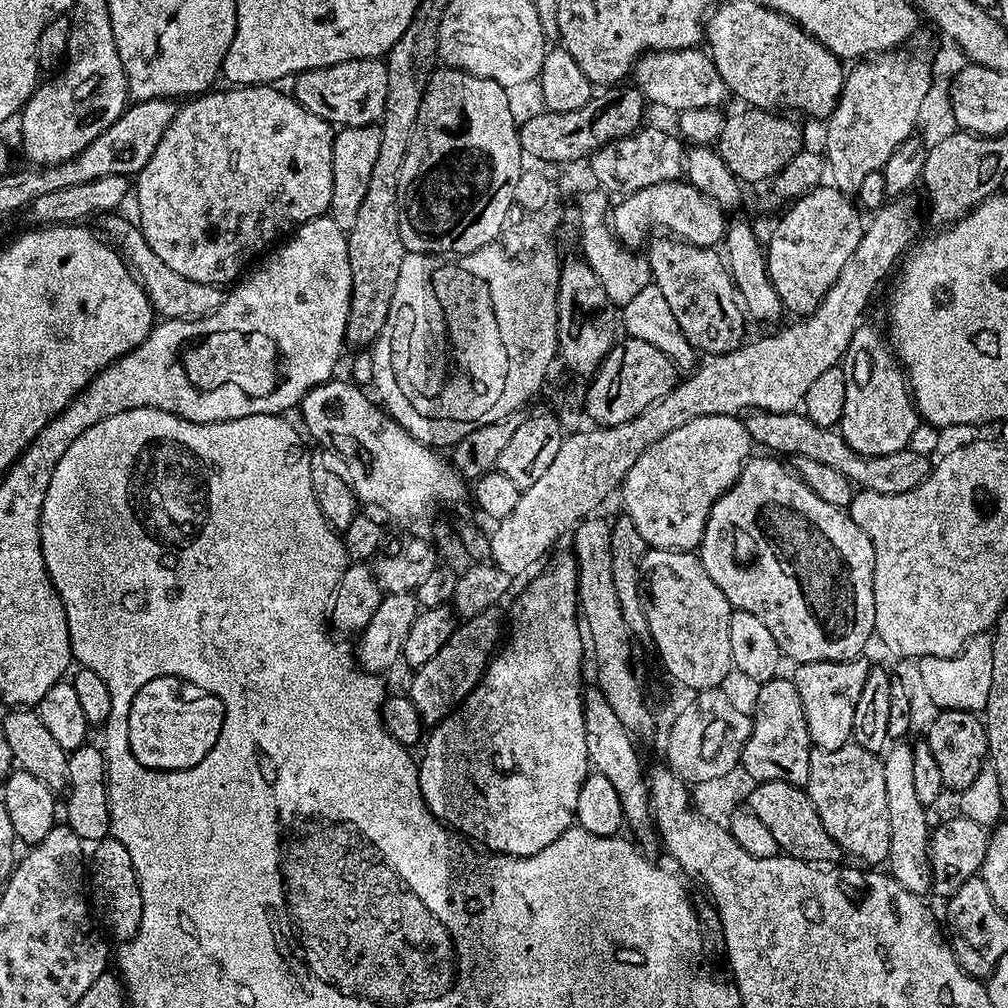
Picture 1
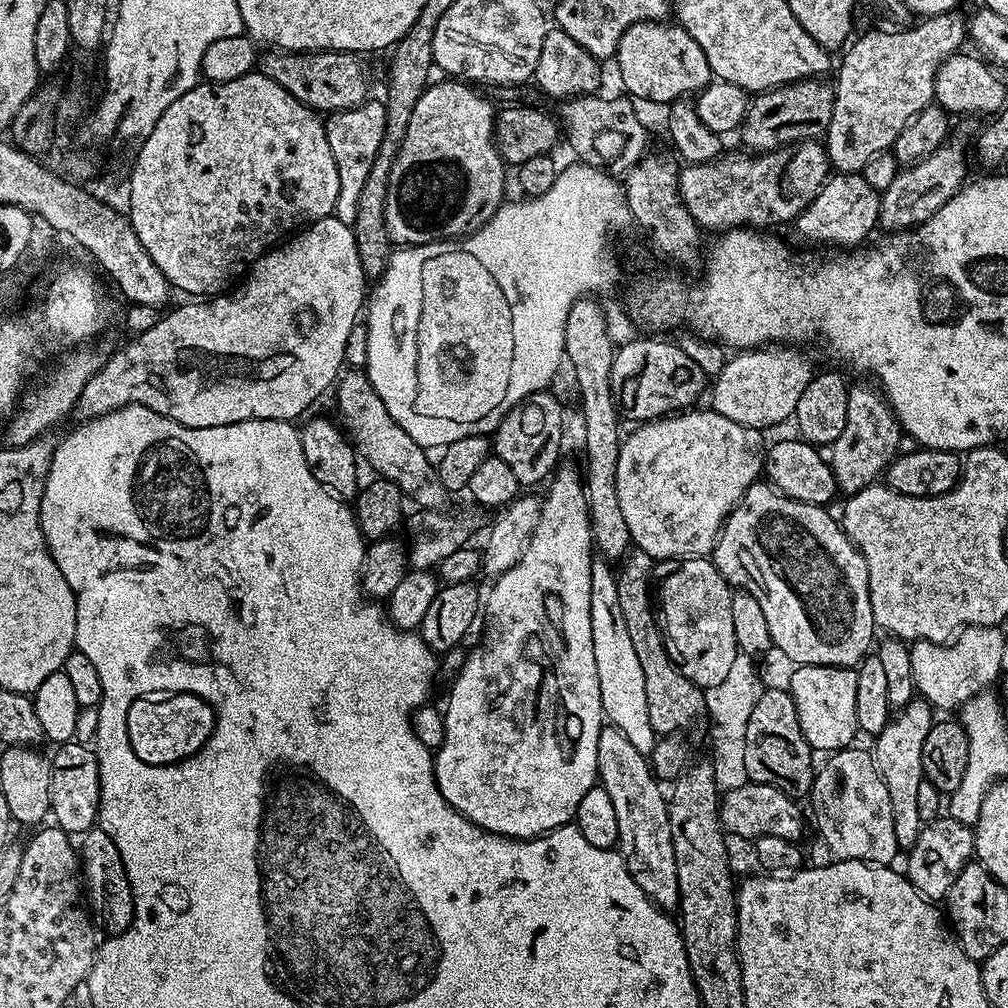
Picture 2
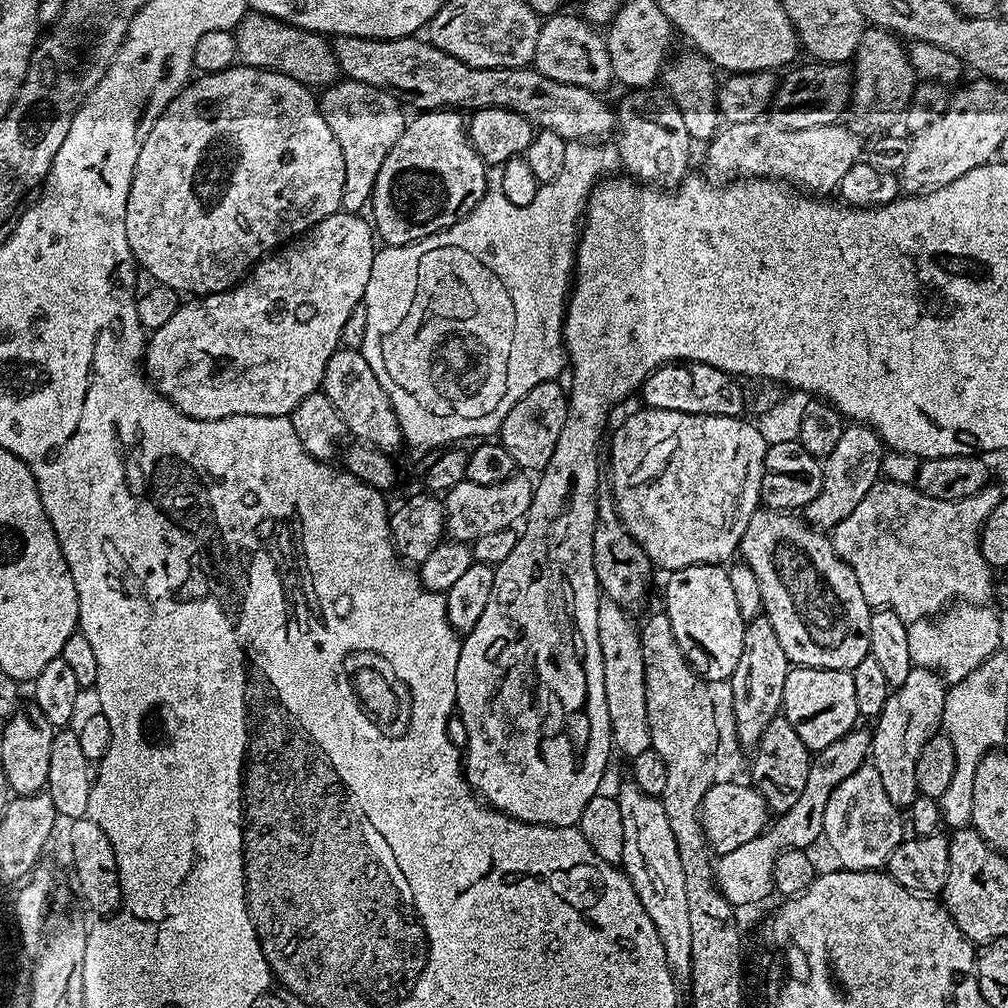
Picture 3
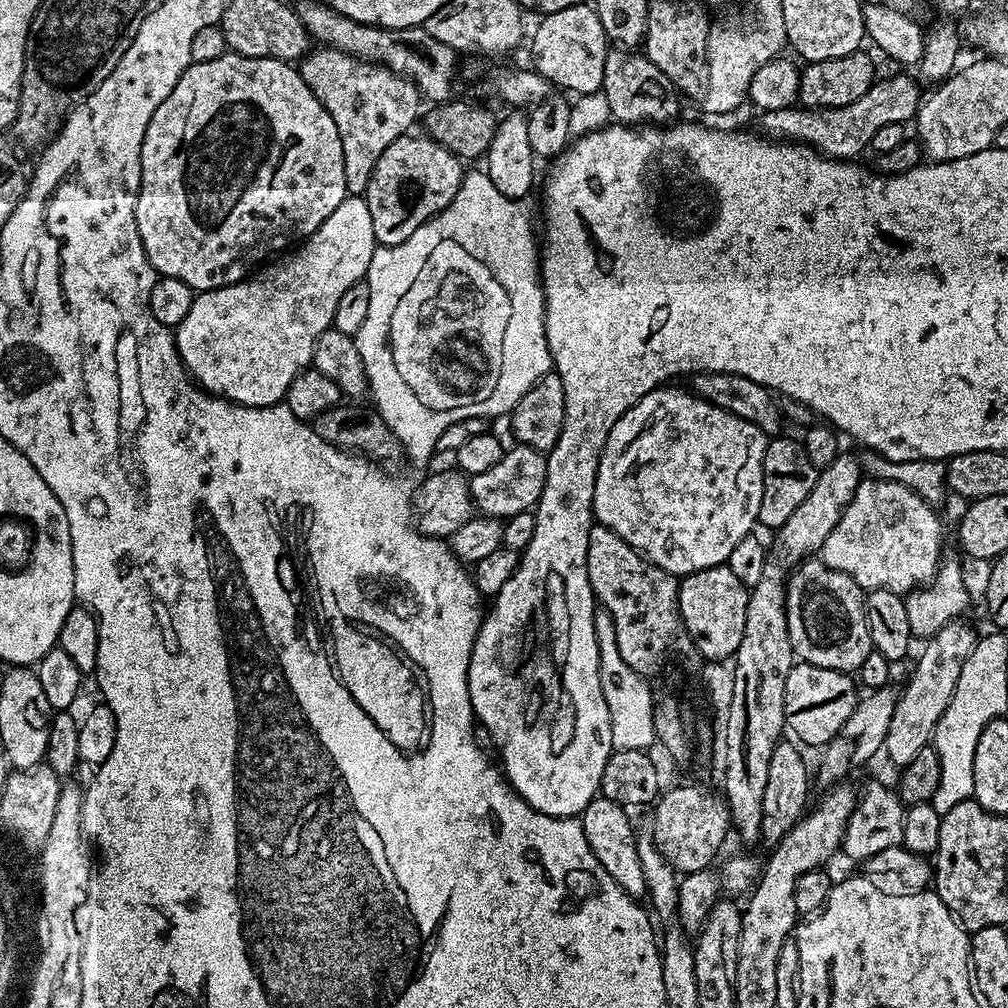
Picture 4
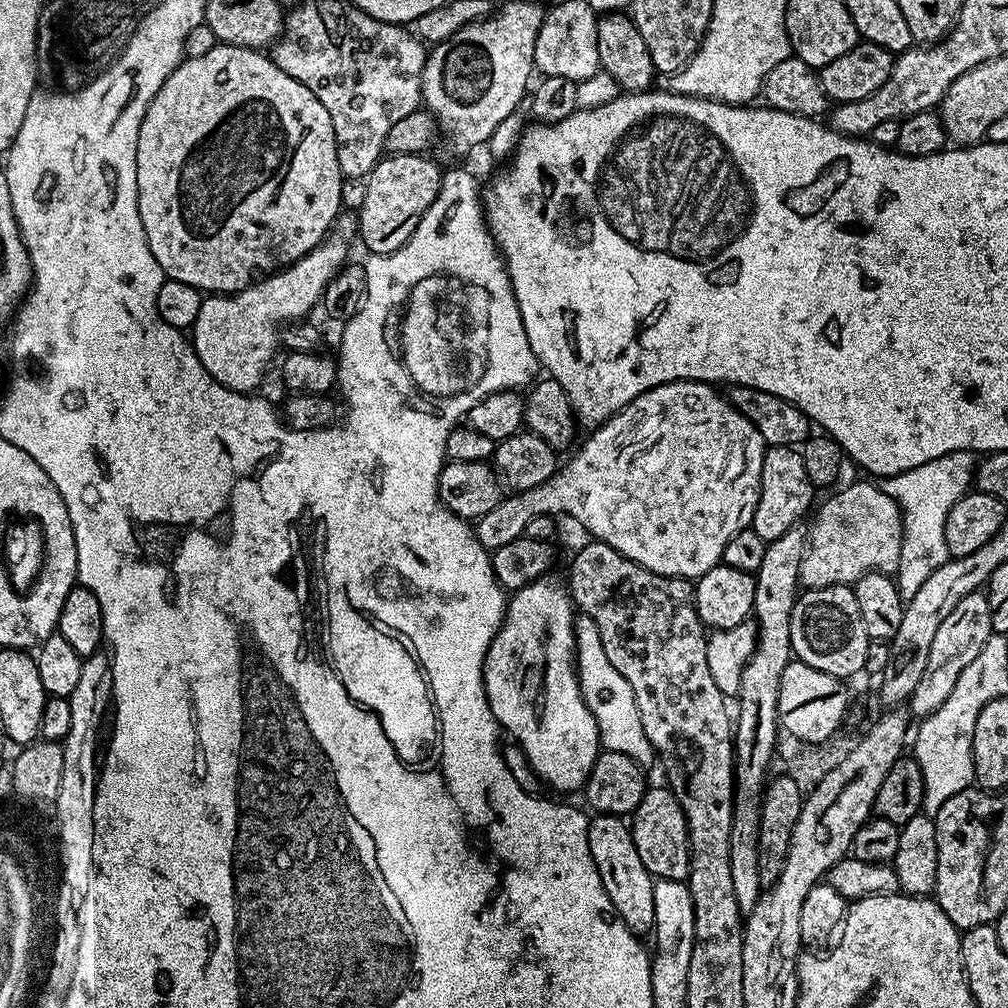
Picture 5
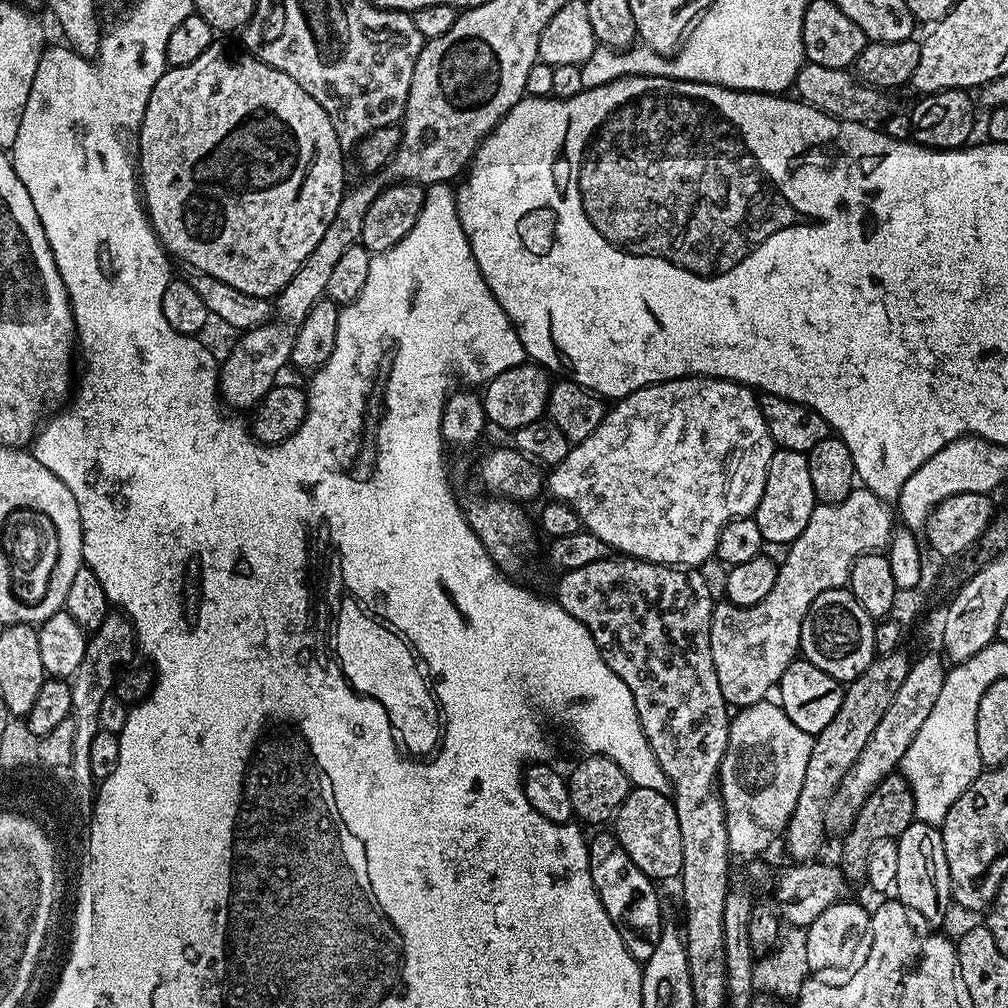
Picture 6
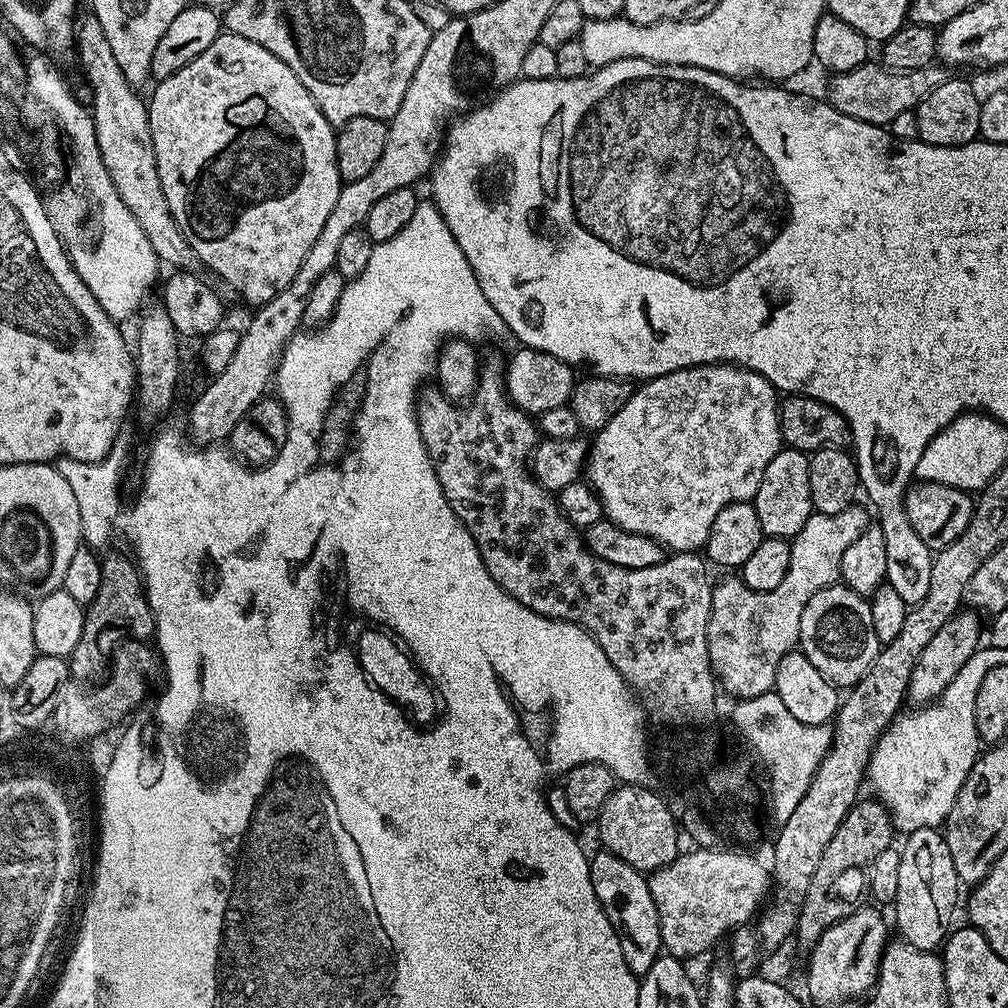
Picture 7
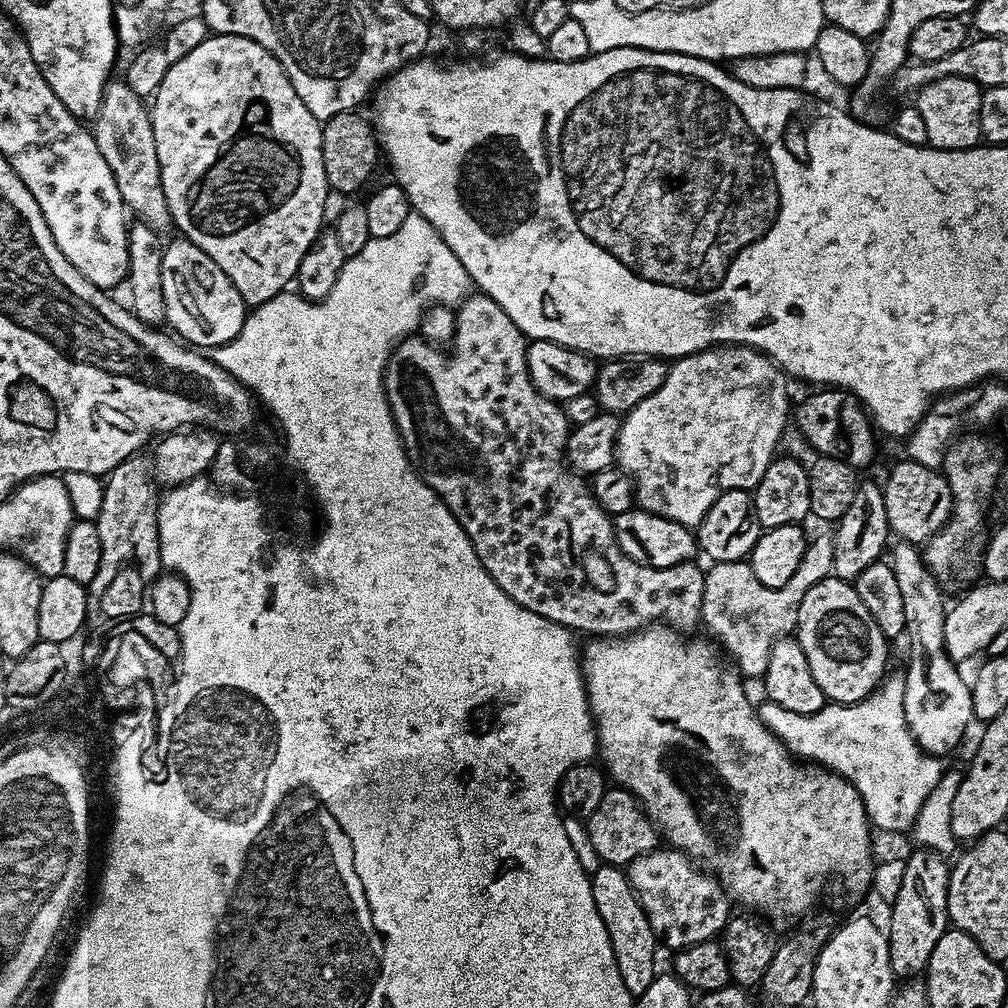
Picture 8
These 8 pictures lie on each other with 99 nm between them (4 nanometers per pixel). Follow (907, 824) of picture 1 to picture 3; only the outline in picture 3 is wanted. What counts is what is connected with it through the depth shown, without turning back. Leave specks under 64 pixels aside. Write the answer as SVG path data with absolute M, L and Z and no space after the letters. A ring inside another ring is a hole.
M913 666L910 674L906 674L906 682L889 691L886 706L882 706L879 716L875 717L876 729L870 732L870 763L878 770L886 795L896 808L907 810L916 800L918 777L914 770L918 767L918 754L922 754L922 746L941 731L947 693L945 680L939 673Z

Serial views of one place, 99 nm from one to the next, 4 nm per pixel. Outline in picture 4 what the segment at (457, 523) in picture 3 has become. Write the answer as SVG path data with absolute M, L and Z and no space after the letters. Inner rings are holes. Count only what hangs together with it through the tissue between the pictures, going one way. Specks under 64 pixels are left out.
M513 443L511 447L505 451L502 462L468 481L468 493L472 496L475 511L481 517L492 517L505 522L514 515L533 511L540 501L540 495L546 486L547 455L525 444Z

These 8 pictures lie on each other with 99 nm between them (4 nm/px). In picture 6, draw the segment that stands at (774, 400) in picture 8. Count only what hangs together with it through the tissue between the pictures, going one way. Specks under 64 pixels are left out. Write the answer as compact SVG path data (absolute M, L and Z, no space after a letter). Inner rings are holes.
M683 376L680 380L667 380L661 384L648 384L642 390L638 390L634 394L625 396L623 400L615 401L605 411L602 422L598 426L598 430L594 430L594 434L590 434L590 438L586 438L582 442L571 445L568 453L559 464L555 465L547 473L546 476L546 492L553 501L560 501L564 504L568 504L569 507L576 512L581 525L587 531L593 532L598 538L602 538L602 542L608 544L609 549L618 551L617 553L623 554L625 557L633 560L649 560L651 564L671 564L673 566L683 566L689 570L695 569L697 566L704 566L709 559L710 561L716 555L716 547L718 546L718 534L722 534L722 526L726 526L731 520L737 520L740 516L752 516L755 513L758 502L762 498L762 490L766 486L766 474L768 473L768 467L770 466L770 458L774 451L774 445L770 438L770 430L766 426L766 422L762 418L762 410L760 409L760 402L757 393L753 389L749 388L747 384L735 384L733 380L720 380L717 376Z

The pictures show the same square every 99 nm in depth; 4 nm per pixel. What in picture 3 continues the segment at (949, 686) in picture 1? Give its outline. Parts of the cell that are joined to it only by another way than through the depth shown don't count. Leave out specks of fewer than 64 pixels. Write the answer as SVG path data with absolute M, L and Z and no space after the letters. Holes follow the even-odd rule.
M955 601L937 617L913 620L908 624L909 653L915 667L939 673L945 683L966 678L982 662L1001 649L1002 624L988 604Z

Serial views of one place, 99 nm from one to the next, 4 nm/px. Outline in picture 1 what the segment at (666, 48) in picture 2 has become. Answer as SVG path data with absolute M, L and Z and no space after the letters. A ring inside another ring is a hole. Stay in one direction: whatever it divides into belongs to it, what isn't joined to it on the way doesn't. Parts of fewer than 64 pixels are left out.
M699 47L683 48L677 52L646 52L634 65L635 87L639 88L649 105L669 108L673 114L686 110L720 108L730 93L718 66L714 66L711 55Z

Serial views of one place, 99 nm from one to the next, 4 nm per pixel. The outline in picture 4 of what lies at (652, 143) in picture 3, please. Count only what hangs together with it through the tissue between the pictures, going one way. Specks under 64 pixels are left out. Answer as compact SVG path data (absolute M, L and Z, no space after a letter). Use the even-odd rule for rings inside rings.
M624 50L609 51L604 71L606 102L610 102L610 114L617 124L625 126L664 126L675 121L680 112L680 100L676 88L643 54L629 54Z

